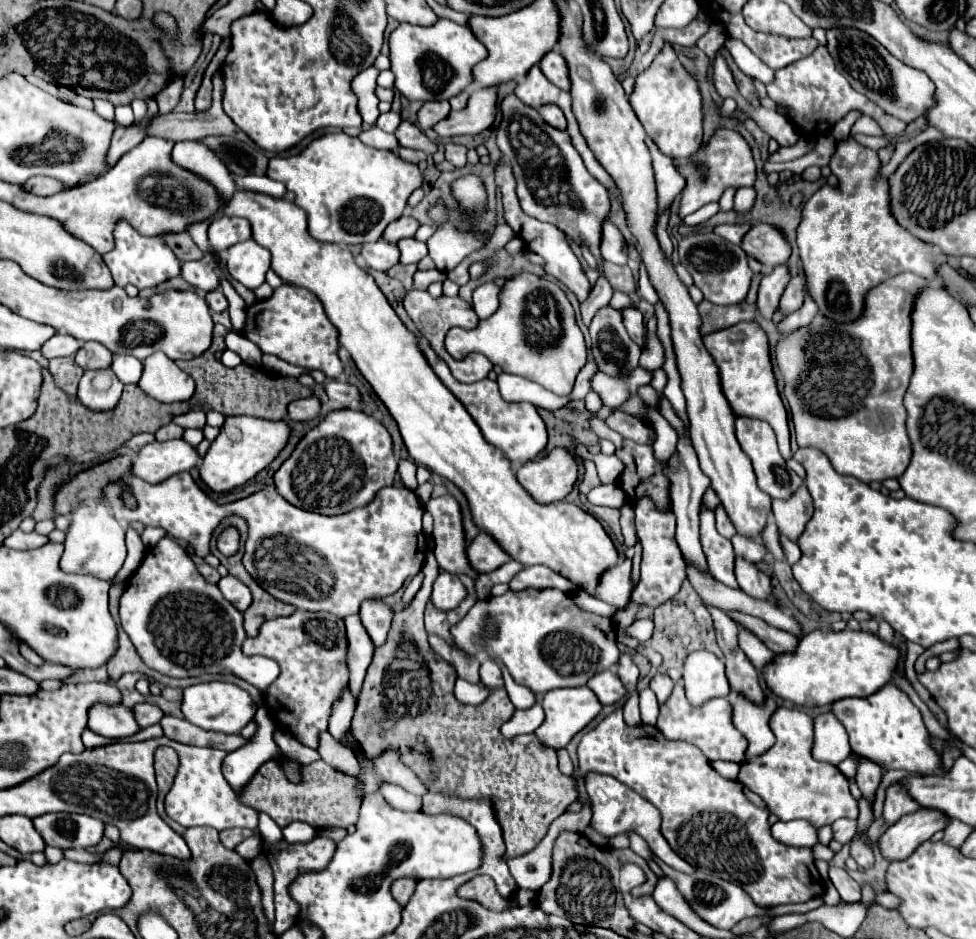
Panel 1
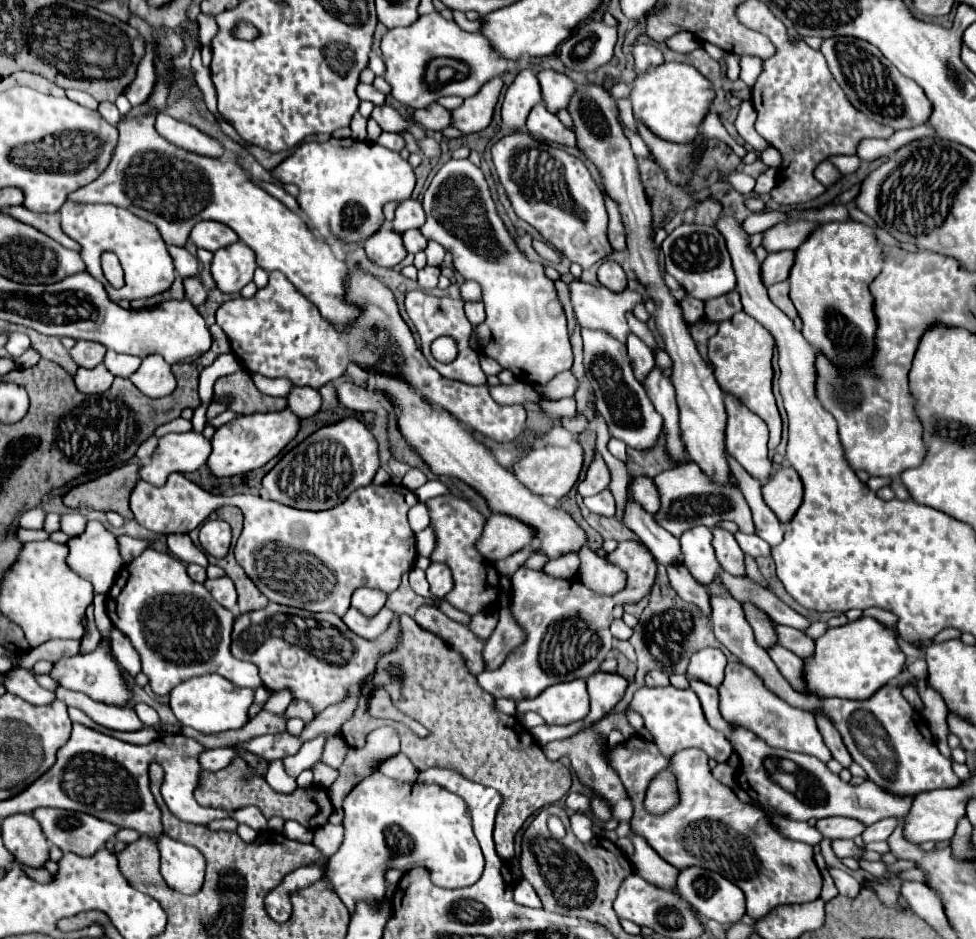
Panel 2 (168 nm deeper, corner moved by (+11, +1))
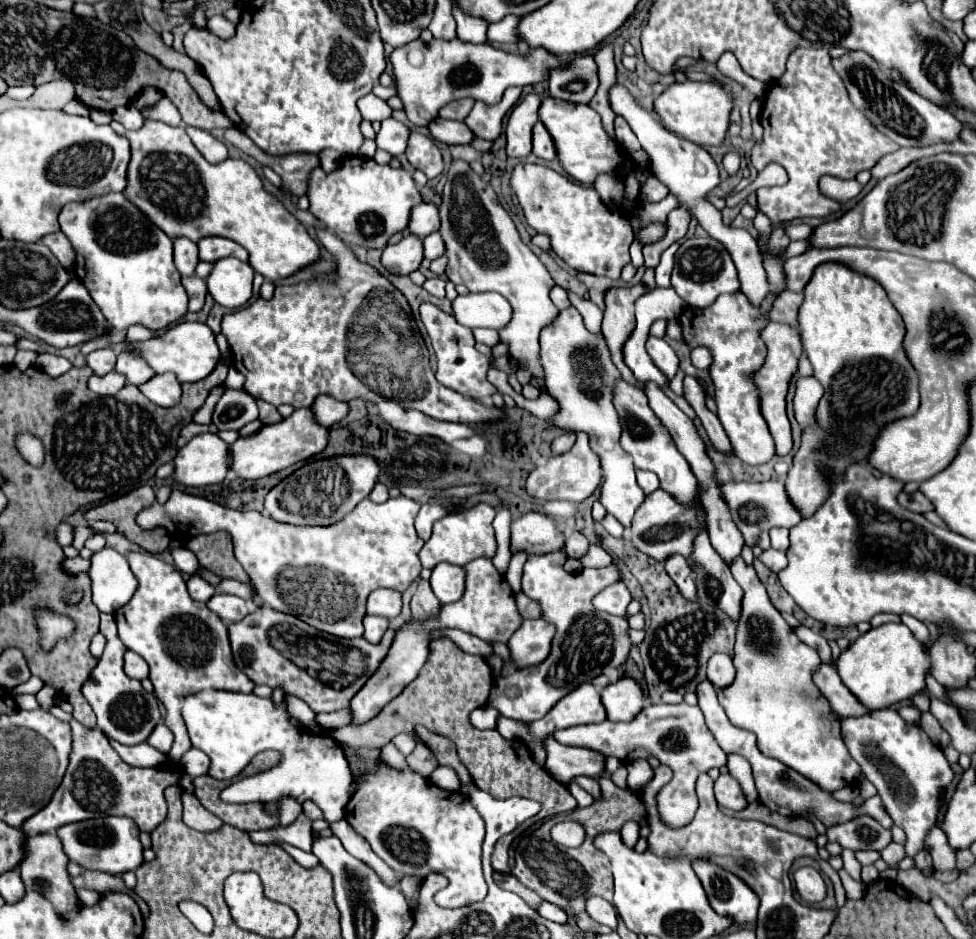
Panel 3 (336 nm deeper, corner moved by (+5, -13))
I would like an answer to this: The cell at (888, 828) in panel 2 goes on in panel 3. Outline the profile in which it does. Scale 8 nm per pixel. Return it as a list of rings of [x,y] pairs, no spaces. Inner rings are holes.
[[[889,843],[889,845],[881,851],[881,859],[883,859],[889,867],[893,867],[895,863],[899,863],[903,857],[905,857],[905,851],[903,851],[903,845],[899,845],[899,843]]]

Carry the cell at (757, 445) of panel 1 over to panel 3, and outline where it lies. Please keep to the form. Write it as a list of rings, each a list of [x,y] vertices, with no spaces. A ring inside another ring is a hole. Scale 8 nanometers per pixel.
[[[757,211],[753,223],[755,223],[755,227],[759,229],[759,249],[761,249],[761,253],[763,253],[763,265],[765,265],[769,283],[771,283],[771,287],[773,287],[773,291],[767,295],[767,299],[763,301],[763,305],[761,305],[759,309],[753,309],[751,303],[747,301],[747,297],[745,297],[741,291],[737,291],[737,293],[733,293],[733,295],[721,295],[721,297],[719,297],[711,307],[707,307],[707,309],[693,309],[693,307],[687,307],[687,309],[681,313],[679,321],[681,321],[681,325],[683,325],[683,339],[685,339],[685,343],[687,343],[689,347],[705,345],[705,347],[711,349],[711,353],[713,353],[713,365],[711,365],[709,371],[711,371],[711,379],[713,379],[713,385],[715,385],[715,401],[717,401],[717,415],[719,415],[719,421],[721,421],[721,425],[723,425],[727,437],[731,439],[731,445],[733,445],[735,455],[737,455],[743,463],[757,467],[757,465],[769,463],[769,461],[775,457],[775,445],[773,445],[773,437],[771,437],[771,433],[769,433],[769,429],[767,429],[767,423],[765,423],[765,419],[763,419],[763,415],[761,415],[761,411],[759,411],[759,391],[757,391],[757,387],[751,383],[751,377],[749,377],[749,375],[751,375],[753,371],[757,371],[757,369],[763,365],[763,361],[765,361],[765,353],[767,353],[767,351],[765,351],[765,343],[763,343],[761,337],[759,337],[759,331],[767,325],[765,315],[767,315],[767,309],[771,307],[773,295],[775,295],[777,291],[783,291],[783,289],[785,289],[785,281],[783,281],[785,275],[783,275],[783,261],[779,259],[779,255],[781,255],[783,251],[779,251],[779,253],[767,253],[767,249],[769,249],[767,239],[769,239],[769,233],[771,233],[771,221],[767,219],[767,215],[763,215],[763,211]]]

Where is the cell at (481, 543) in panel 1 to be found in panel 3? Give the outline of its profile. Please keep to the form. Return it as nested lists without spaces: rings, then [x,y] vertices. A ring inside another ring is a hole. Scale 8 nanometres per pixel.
[[[527,513],[511,523],[511,553],[525,551],[527,555],[553,553],[563,545],[563,535],[555,525],[539,513]]]

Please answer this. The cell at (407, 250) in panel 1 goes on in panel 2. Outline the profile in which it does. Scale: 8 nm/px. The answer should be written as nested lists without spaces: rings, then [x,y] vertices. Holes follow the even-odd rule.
[[[419,229],[405,231],[403,233],[403,241],[405,241],[405,249],[409,253],[417,253],[417,251],[423,251],[427,247],[427,237]]]

